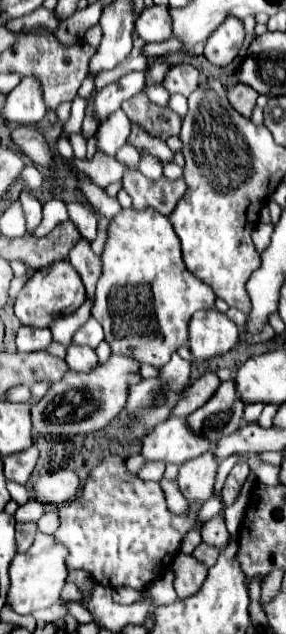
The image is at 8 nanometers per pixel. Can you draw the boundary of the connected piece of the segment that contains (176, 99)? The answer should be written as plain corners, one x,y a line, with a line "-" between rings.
173,94
171,100
169,100
169,108
175,110
179,116
185,116
187,114
187,98
179,96
179,94

